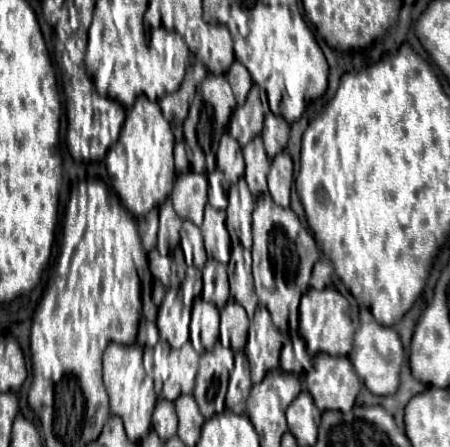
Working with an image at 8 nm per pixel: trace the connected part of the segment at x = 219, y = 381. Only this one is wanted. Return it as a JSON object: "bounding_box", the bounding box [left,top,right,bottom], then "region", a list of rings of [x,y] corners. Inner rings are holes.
{"bounding_box":[194,342,234,419],"region":[[[217,342],[214,349],[200,357],[194,399],[206,419],[225,409],[224,395],[227,393],[229,374],[234,368],[232,349]]]}

